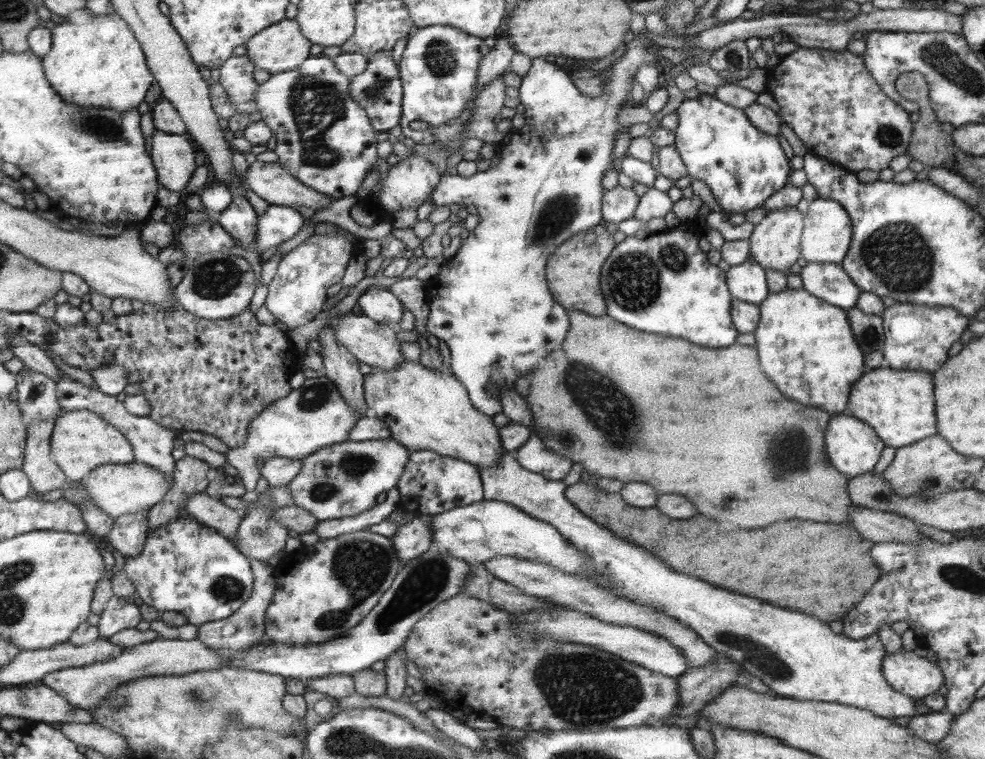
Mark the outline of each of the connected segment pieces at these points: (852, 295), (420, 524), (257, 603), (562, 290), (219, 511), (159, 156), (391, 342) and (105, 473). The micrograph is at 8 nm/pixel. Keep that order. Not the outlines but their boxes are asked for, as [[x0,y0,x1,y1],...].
[[797,262,862,309],[393,515,432,564],[196,559,276,653],[546,225,614,316],[184,492,243,542],[151,130,197,192],[337,311,406,370],[81,461,173,518]]

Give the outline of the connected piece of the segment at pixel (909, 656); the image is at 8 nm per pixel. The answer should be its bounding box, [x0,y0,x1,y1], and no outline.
[884,648,945,701]

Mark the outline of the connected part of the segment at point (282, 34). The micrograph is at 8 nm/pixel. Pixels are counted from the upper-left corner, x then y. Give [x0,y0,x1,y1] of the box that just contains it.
[246,18,310,75]

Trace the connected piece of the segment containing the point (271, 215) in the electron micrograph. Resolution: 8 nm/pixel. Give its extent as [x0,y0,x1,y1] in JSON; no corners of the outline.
[253,205,304,253]

